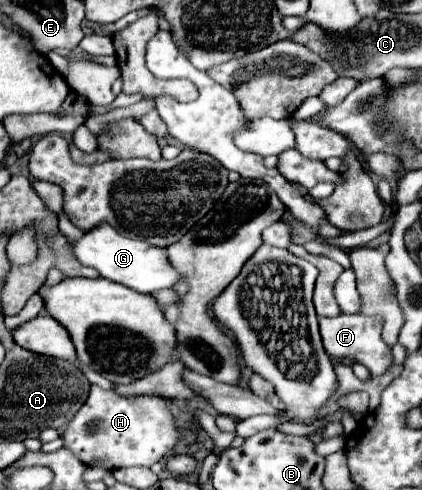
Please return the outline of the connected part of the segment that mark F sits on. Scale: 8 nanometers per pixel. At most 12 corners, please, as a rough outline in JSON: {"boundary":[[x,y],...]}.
{"boundary":[[319,318],[323,346],[381,376],[393,364],[379,318]]}

